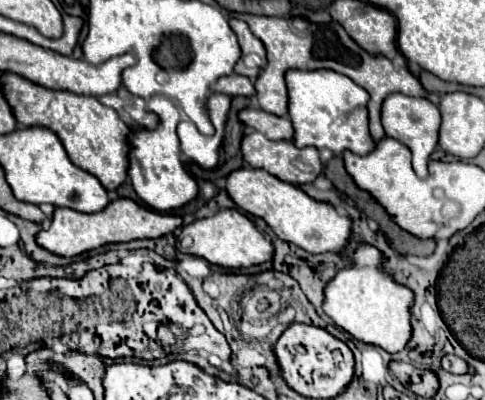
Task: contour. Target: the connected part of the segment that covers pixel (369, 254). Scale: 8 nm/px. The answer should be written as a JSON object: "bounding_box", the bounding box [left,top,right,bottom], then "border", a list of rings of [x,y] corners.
{"bounding_box":[322,245,414,353],"border":[[[360,245],[358,251],[350,259],[352,259],[354,265],[348,267],[348,269],[338,271],[338,275],[324,289],[324,295],[326,295],[324,305],[322,305],[324,313],[338,327],[342,327],[350,335],[354,335],[358,341],[370,343],[370,345],[376,345],[376,347],[382,347],[388,353],[398,353],[400,349],[404,349],[404,345],[410,339],[410,313],[408,313],[408,307],[412,305],[414,293],[408,287],[394,283],[390,275],[382,273],[382,269],[380,269],[380,251],[376,247]]]}

